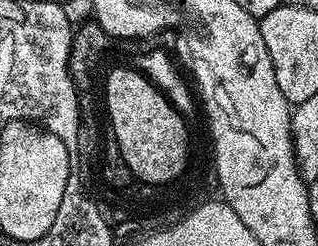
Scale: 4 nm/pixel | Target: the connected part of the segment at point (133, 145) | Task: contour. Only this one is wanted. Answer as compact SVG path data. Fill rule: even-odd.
M131 65L113 66L107 75L105 98L109 101L109 117L115 118L117 141L123 143L125 165L132 167L133 173L141 176L141 181L169 181L171 175L176 175L179 167L183 167L183 133L189 129L188 124L181 122L180 117L175 113L172 100Z

